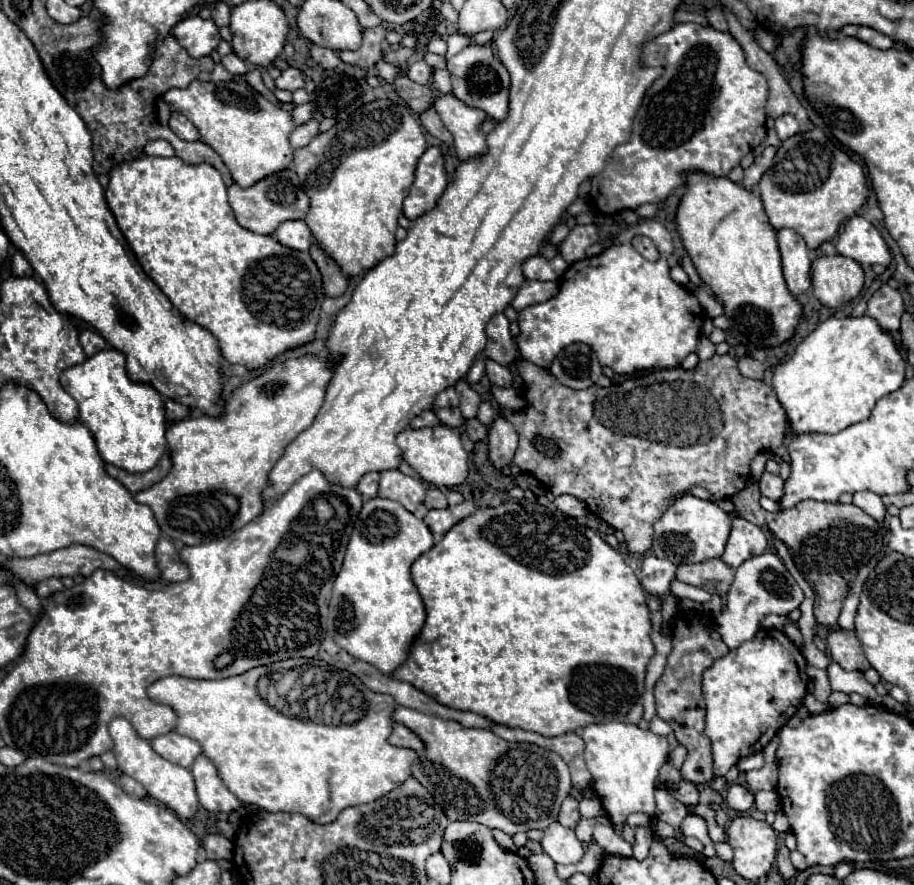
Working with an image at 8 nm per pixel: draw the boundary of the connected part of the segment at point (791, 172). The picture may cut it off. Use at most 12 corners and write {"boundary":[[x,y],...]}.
{"boundary":[[821,128],[781,142],[759,194],[775,230],[835,238],[865,172]]}

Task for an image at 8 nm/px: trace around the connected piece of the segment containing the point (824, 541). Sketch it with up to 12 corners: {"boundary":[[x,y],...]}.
{"boundary":[[758,483],[729,500],[767,528],[813,584],[813,614],[835,630],[881,528],[855,504],[761,508]]}

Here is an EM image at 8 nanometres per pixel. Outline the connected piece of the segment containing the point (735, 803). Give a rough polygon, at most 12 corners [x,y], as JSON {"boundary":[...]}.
{"boundary":[[739,784],[727,788],[725,802],[737,812],[747,812],[755,798]]}

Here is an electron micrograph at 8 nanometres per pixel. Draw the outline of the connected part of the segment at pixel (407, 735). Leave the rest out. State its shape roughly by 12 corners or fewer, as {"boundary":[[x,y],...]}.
{"boundary":[[393,726],[393,746],[423,752],[423,742],[405,726]]}

